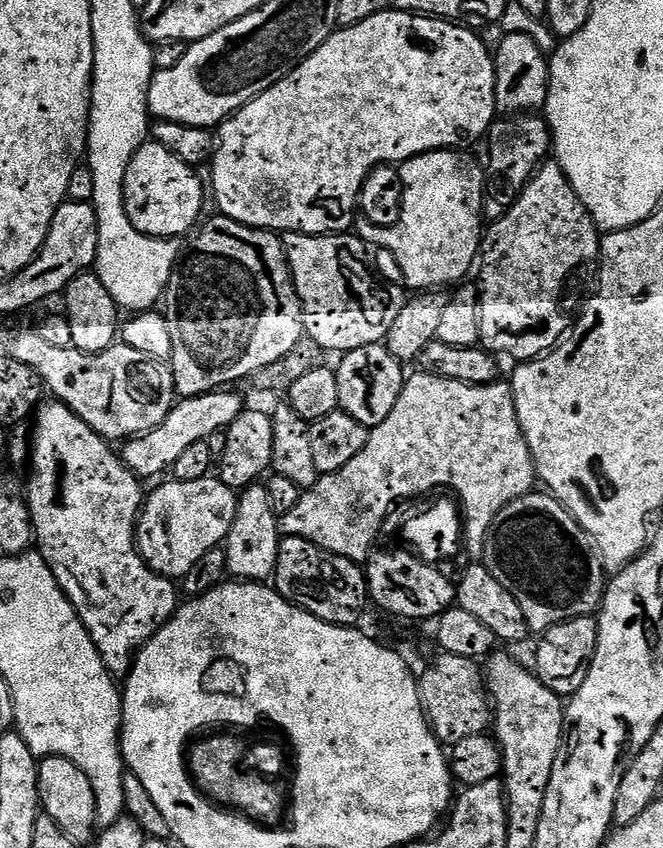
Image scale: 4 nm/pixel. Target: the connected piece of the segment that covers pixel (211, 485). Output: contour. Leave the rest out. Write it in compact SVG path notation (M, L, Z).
M211 475L200 480L169 479L169 484L160 484L153 492L147 493L136 522L136 547L140 556L153 568L159 576L182 578L210 550L221 547L230 534L230 526L234 526L236 517L237 493Z

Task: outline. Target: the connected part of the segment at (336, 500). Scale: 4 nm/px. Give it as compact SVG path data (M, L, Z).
M416 370L413 376L411 373L405 379L402 394L398 394L398 402L394 402L394 410L390 410L386 422L369 431L362 454L350 458L342 470L323 473L316 485L303 489L298 503L286 515L279 517L280 535L306 538L306 542L314 542L314 546L322 550L363 565L377 547L376 535L388 511L399 500L420 496L435 488L453 488L460 495L466 552L468 550L472 555L473 561L480 562L484 558L484 539L492 531L496 515L510 502L533 491L537 480L536 466L520 429L512 390L507 383L463 384Z

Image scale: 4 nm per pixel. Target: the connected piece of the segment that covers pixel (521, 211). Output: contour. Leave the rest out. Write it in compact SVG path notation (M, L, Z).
M555 162L541 163L531 173L528 183L520 189L510 207L496 222L482 236L482 263L479 265L478 279L480 344L493 354L505 352L513 356L516 362L535 360L541 354L551 352L565 335L566 324L564 328L564 316L560 313L564 279L575 268L583 264L595 265L599 261L602 236L586 206L578 198L574 186L570 186L566 174Z

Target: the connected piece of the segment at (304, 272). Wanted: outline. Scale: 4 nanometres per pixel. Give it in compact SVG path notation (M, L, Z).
M289 232L283 237L288 269L292 272L300 308L304 312L305 333L314 342L318 342L328 354L333 352L343 354L350 350L358 350L362 346L384 342L406 301L405 289L399 283L380 285L376 281L376 272L372 269L372 256L367 248L369 245L363 239L360 241L358 237L352 235L306 236L303 232Z

